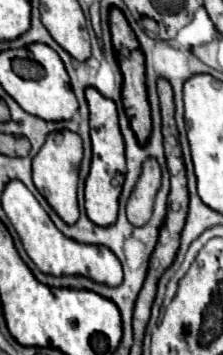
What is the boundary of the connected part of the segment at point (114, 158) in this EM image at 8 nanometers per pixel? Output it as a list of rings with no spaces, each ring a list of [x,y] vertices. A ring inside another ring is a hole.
[[[87,88],[85,96],[91,112],[91,142],[93,142],[91,172],[87,176],[87,186],[85,186],[85,210],[87,210],[87,216],[97,226],[111,226],[117,220],[119,194],[125,180],[125,142],[119,130],[115,102],[101,96],[95,88]]]

